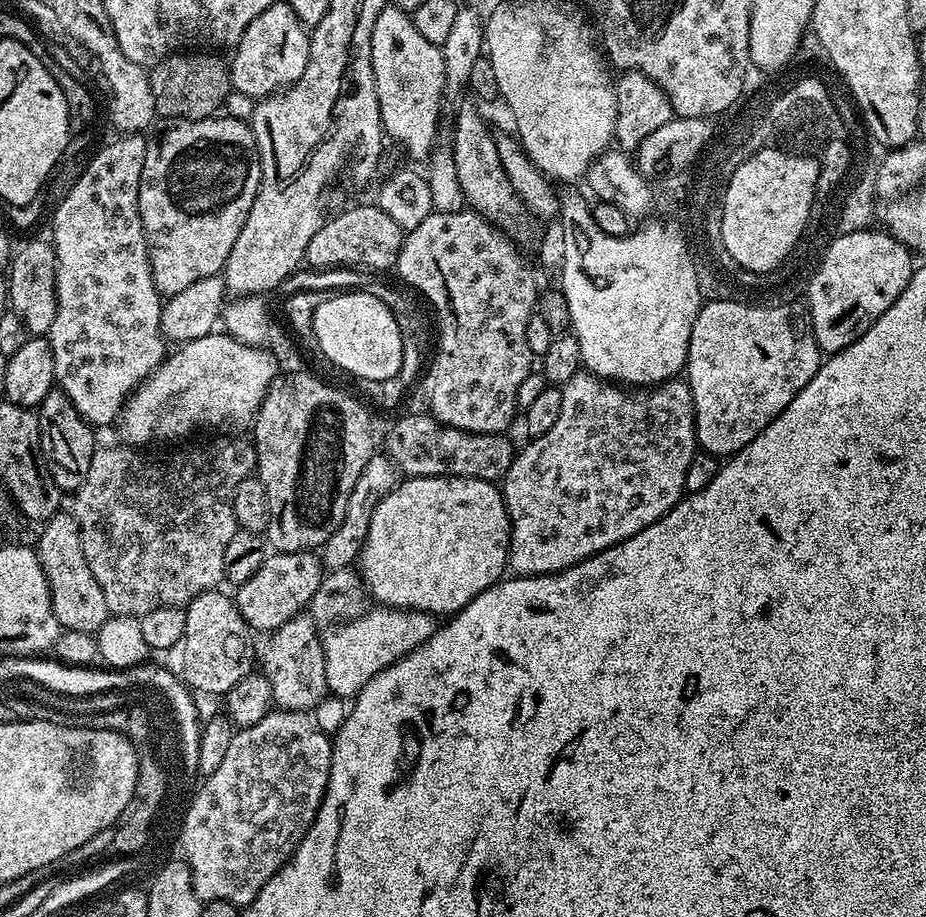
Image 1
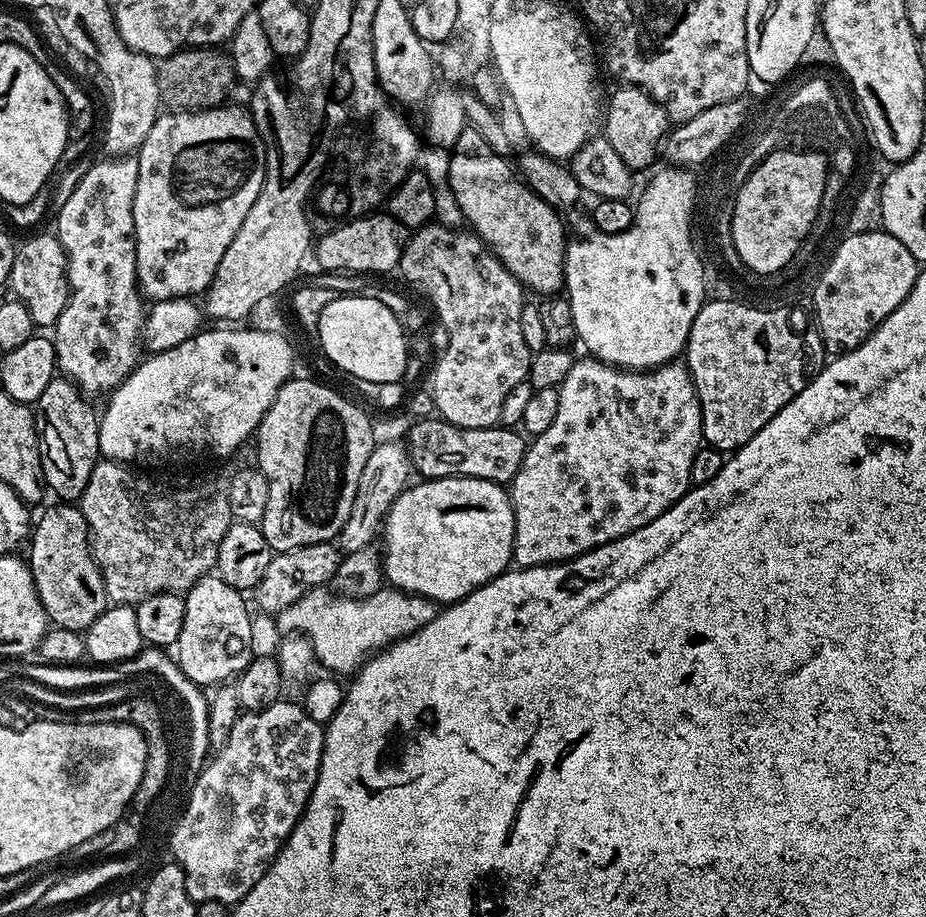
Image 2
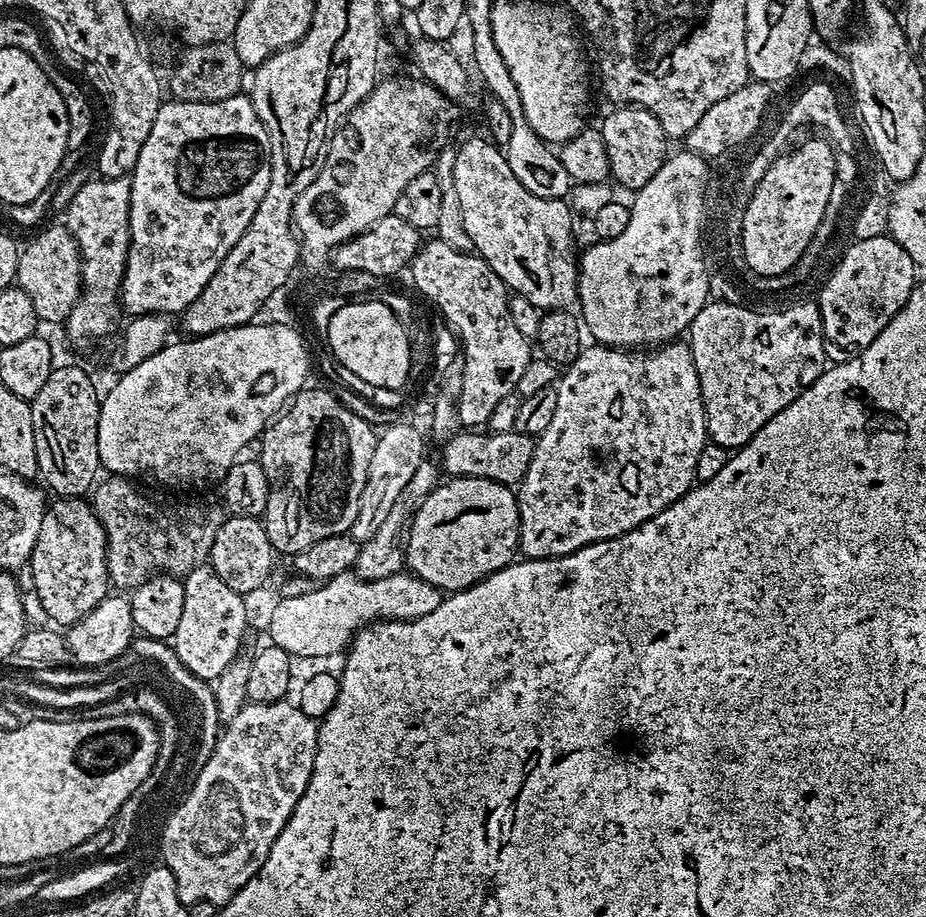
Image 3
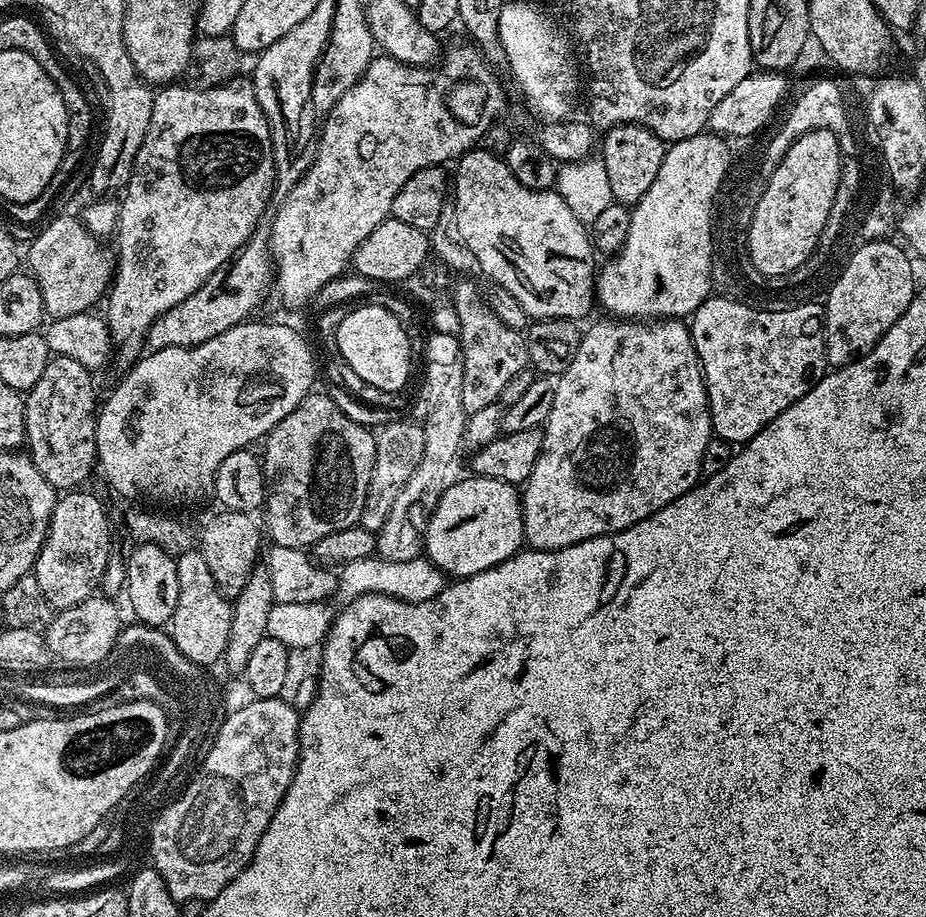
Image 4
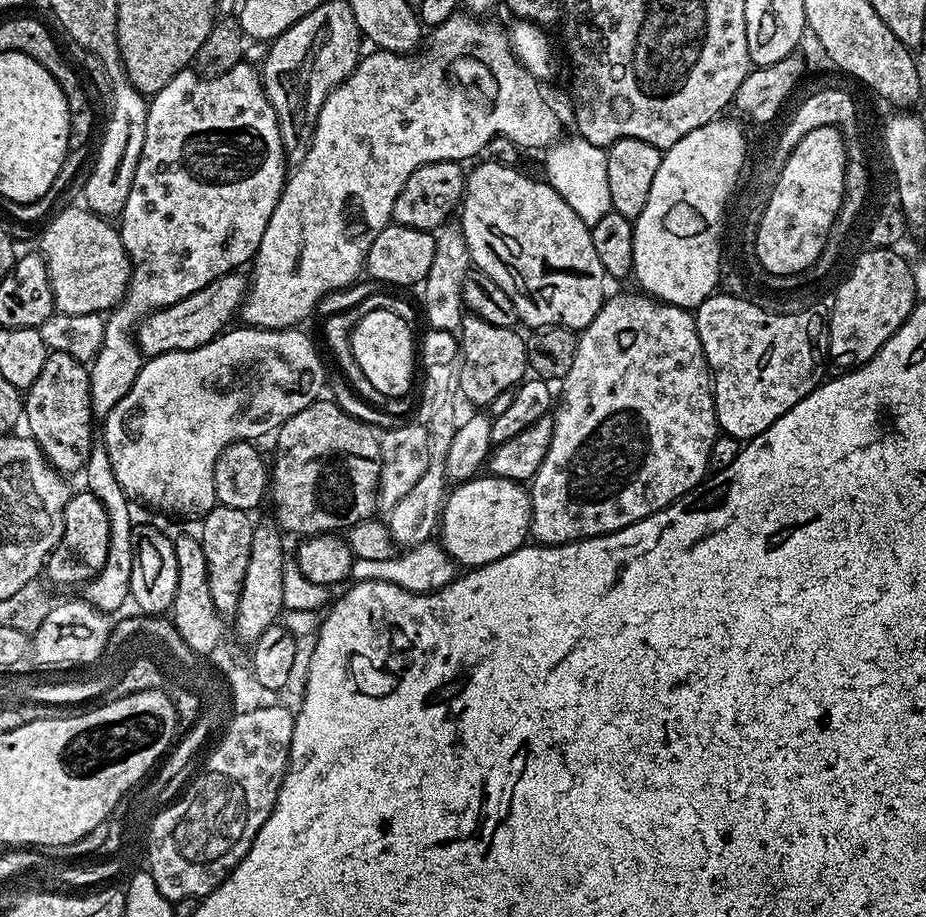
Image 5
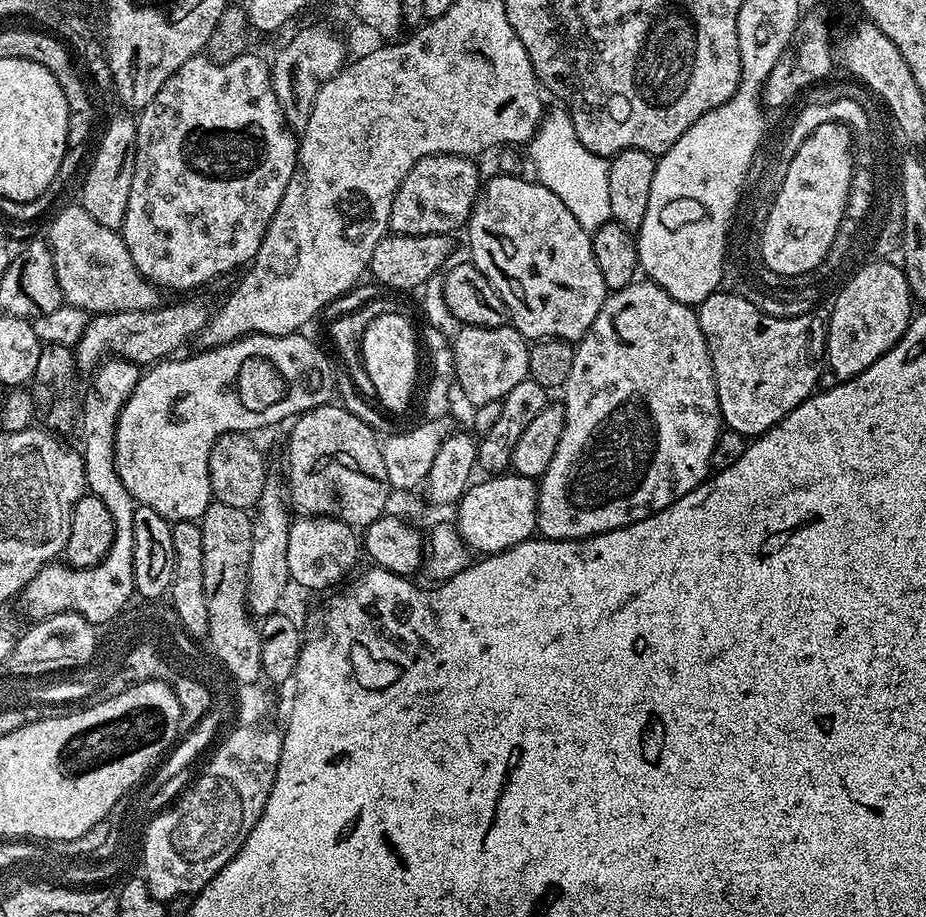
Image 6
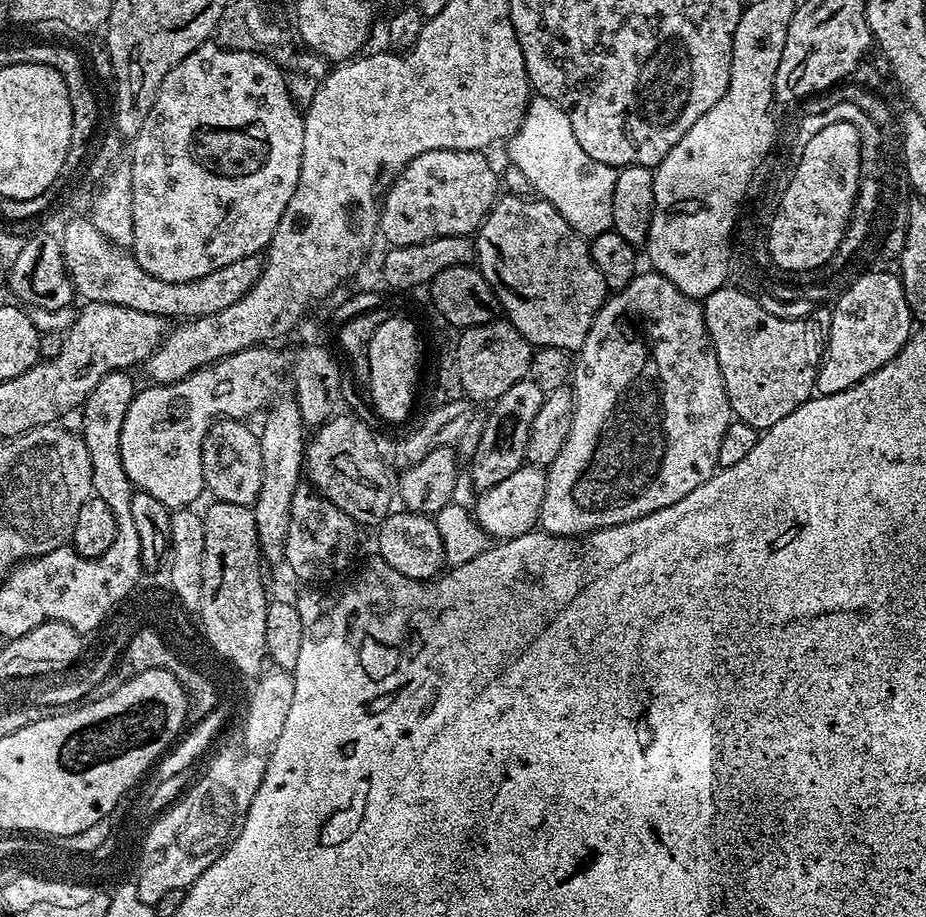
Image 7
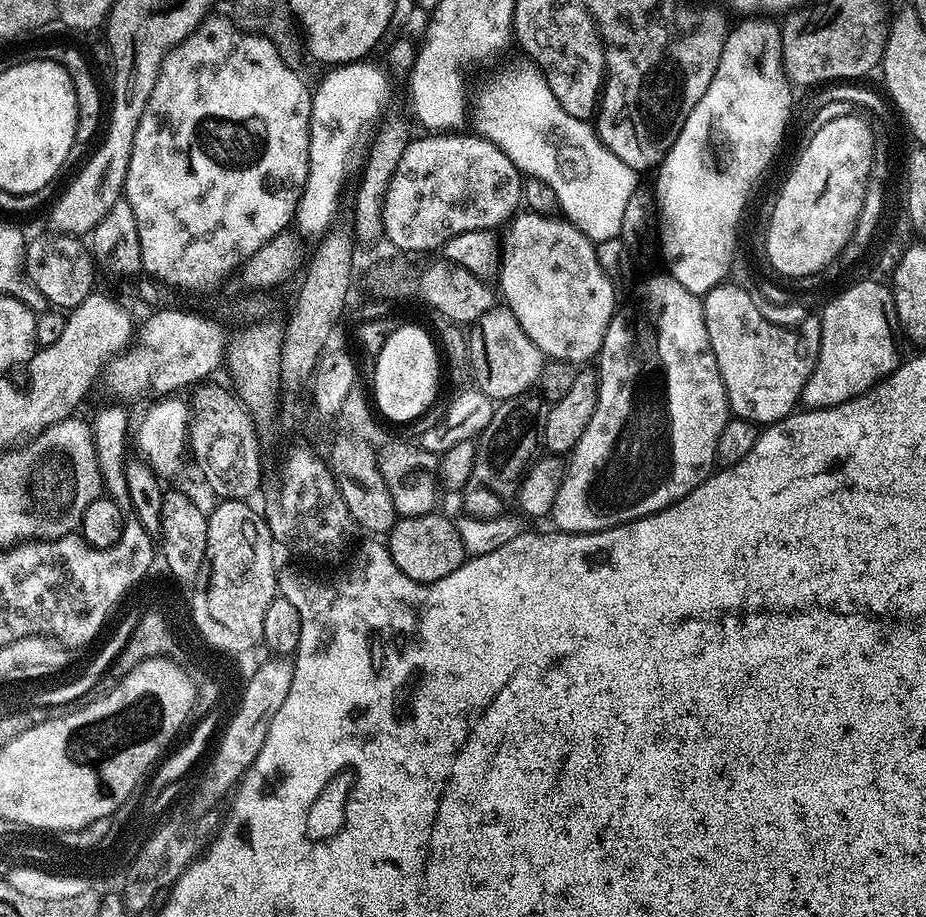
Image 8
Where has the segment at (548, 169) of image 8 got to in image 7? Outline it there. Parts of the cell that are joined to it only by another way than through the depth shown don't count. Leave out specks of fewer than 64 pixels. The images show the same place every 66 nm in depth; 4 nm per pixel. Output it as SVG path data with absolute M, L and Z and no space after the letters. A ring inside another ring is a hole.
M533 95L528 101L528 109L520 129L508 137L506 147L513 166L540 191L537 193L543 199L549 200L559 210L562 218L566 218L566 222L575 232L579 232L585 238L591 238L612 228L612 199L617 169L613 165L590 158L590 154L582 150L582 142L574 138L574 126L570 126L568 113L561 105L545 96Z

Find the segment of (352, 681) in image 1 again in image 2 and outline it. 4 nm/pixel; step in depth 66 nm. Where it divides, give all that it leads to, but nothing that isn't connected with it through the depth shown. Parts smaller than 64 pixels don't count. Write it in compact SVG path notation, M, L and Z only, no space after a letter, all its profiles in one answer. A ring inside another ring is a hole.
M324 586L312 588L302 598L298 598L298 602L286 606L286 610L275 617L276 628L280 634L306 636L312 644L319 667L329 668L332 671L329 673L344 678L351 677L370 654L422 630L422 626L433 620L438 611L436 601L429 600L427 596L414 596L411 592L402 592L391 586L381 587L380 591L365 600L332 600L333 593L328 593L328 590Z

